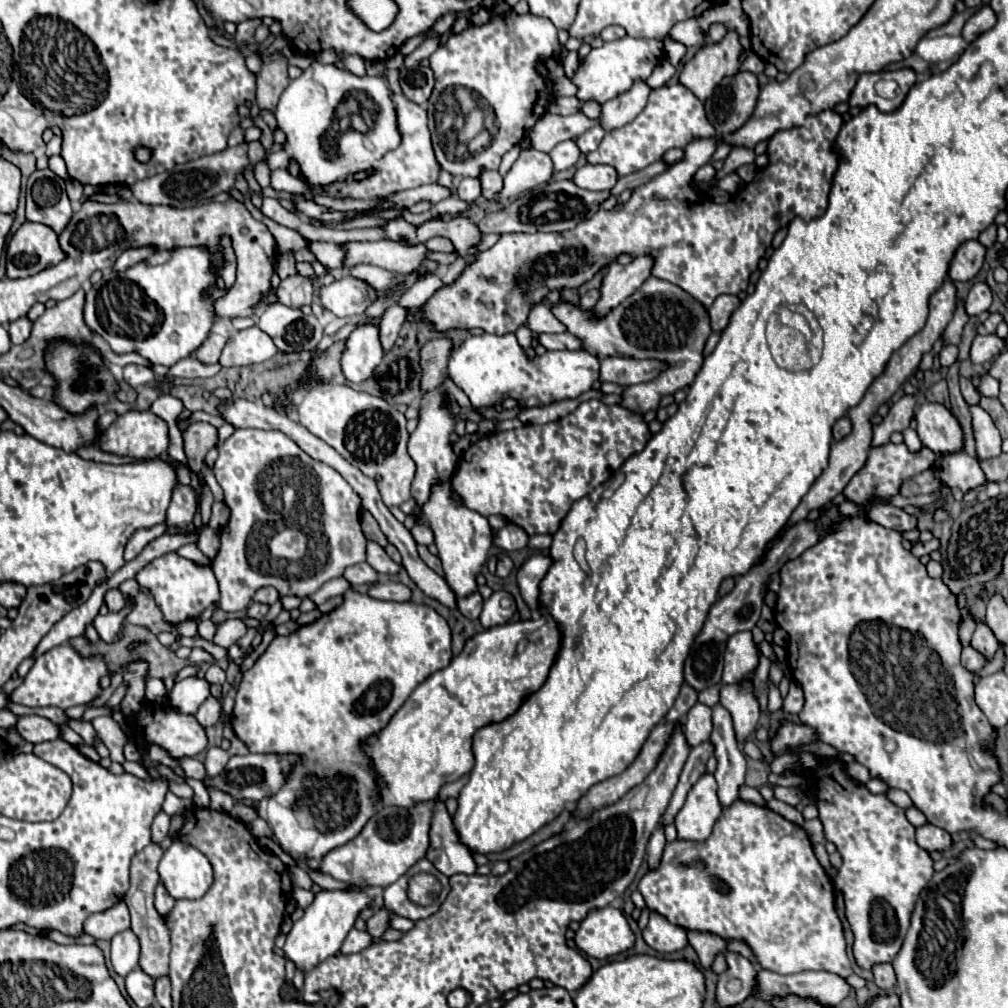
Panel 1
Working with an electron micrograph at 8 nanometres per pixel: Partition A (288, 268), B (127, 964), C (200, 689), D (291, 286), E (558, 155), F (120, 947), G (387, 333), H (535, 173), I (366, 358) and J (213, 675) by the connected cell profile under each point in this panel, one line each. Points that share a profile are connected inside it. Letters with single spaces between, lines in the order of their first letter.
A
B F
C
D
E
G
H
I
J

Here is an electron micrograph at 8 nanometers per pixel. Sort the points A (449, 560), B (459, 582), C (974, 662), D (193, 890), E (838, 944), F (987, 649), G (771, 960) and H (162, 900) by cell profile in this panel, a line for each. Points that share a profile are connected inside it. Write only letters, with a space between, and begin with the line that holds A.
A B
C
D
E G
F
H

